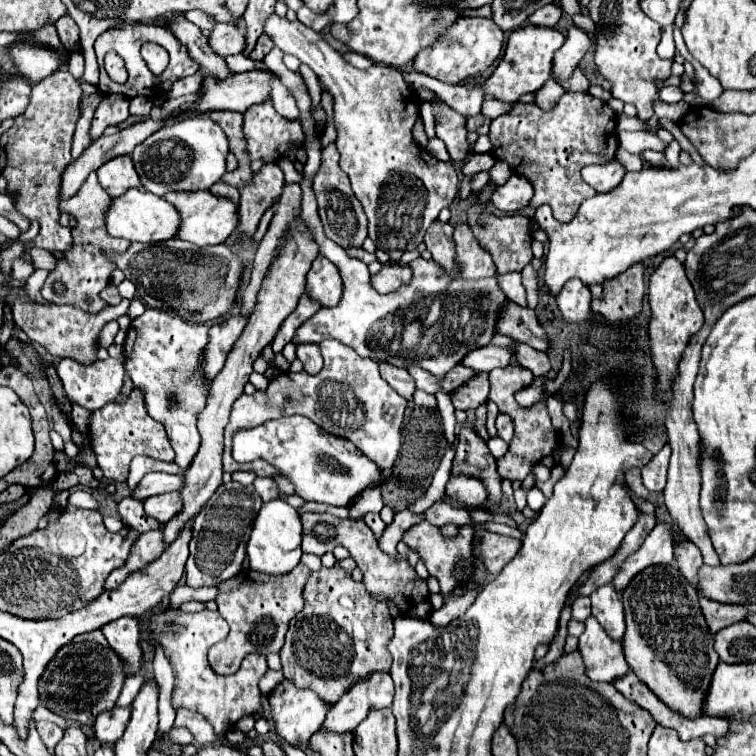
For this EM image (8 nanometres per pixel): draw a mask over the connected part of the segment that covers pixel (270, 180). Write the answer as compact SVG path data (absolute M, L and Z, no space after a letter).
M266 163L254 179L240 187L240 231L254 235L260 217L282 194L284 173L276 163Z

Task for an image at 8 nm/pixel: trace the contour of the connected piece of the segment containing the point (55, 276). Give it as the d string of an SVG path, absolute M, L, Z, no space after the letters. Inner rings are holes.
M90 173L86 183L74 197L66 199L66 203L60 203L60 211L74 215L78 219L78 227L72 231L72 237L74 237L72 249L64 253L64 259L60 259L56 269L50 271L46 285L42 287L42 297L48 303L58 303L54 283L60 279L64 285L64 293L60 293L60 305L74 305L90 313L98 313L100 309L106 307L106 303L100 299L100 291L108 285L108 277L116 267L102 255L102 251L126 251L130 245L130 241L114 239L106 231L106 223L104 223L106 207L110 207L110 195L98 185L96 173Z

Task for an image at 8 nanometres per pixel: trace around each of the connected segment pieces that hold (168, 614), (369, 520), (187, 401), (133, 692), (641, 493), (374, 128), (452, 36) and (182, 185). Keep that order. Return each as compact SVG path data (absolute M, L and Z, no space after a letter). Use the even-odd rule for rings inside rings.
M164 609L158 611L144 621L140 621L140 635L150 647L164 647L166 659L174 669L174 691L172 691L172 707L186 707L190 711L202 713L214 727L216 735L224 735L230 727L236 725L244 715L256 715L262 711L260 707L260 689L258 681L268 671L264 655L246 655L240 669L234 675L216 675L208 665L206 653L208 649L226 639L228 623L222 619L218 611L205 609L205 615L200 613L184 613L180 609Z
M368 513L368 515L364 515L364 521L366 521L366 525L372 529L372 533L376 535L376 539L380 539L382 533L384 533L384 529L386 529L386 523L380 519L380 515Z
M146 309L132 327L128 329L124 351L126 351L126 373L134 387L146 391L146 409L152 419L166 425L168 439L176 451L176 463L182 472L190 467L190 455L198 453L200 435L196 429L196 415L206 405L210 385L200 371L202 351L208 343L206 325L190 325L188 321L168 315L158 309Z
M142 669L138 675L128 677L128 679L124 681L124 689L122 689L120 697L118 697L118 705L120 705L120 707L132 705L134 697L138 695L138 691L140 691L140 687L142 687L142 683L144 683L144 671L146 671L146 669Z
M626 469L624 471L624 479L628 483L628 487L638 495L638 497L646 497L648 489L642 485L642 477L640 477L640 469Z
M272 13L264 23L264 35L272 39L272 43L282 49L284 53L290 53L298 57L304 65L308 65L324 89L332 95L334 101L334 127L336 127L336 149L340 153L340 167L348 175L352 183L352 191L356 199L362 203L362 209L368 217L368 237L374 241L376 249L382 249L390 255L392 261L400 261L404 251L416 249L430 223L438 217L438 213L452 205L456 193L458 193L458 175L452 161L436 161L434 157L428 157L428 153L422 151L422 147L412 137L412 127L420 117L418 97L416 91L412 91L398 69L388 65L372 65L370 69L356 69L352 67L338 51L334 51L320 33L312 31L310 27L302 25L298 19L288 21Z
M460 17L452 27L446 29L438 37L438 41L426 49L422 49L414 61L412 69L418 73L424 73L428 77L434 77L438 81L456 85L470 77L476 77L480 71L486 71L500 55L504 45L504 33L494 25L488 17Z
M206 115L186 117L178 123L170 123L170 127L162 127L162 131L156 131L150 135L150 139L144 139L134 151L132 161L136 167L136 173L140 175L142 185L146 191L154 195L166 195L168 191L200 191L210 189L224 173L226 173L226 155L228 155L228 139L224 131ZM174 143L182 143L182 167L178 167L178 159L170 159L170 151Z

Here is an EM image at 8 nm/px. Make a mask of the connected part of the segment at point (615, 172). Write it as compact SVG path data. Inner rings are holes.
M612 159L606 165L588 165L582 169L582 179L594 187L598 193L612 191L618 187L618 183L624 179L626 169L618 163L618 159Z

